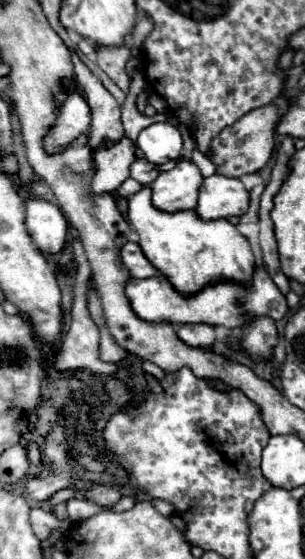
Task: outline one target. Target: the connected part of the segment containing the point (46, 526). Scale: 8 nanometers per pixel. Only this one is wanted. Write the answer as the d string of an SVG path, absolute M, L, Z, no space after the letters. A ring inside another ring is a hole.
M32 508L30 512L30 522L32 522L32 528L36 532L36 536L40 540L48 538L48 534L54 530L54 528L62 528L62 524L54 518L52 512L46 512L42 508Z

